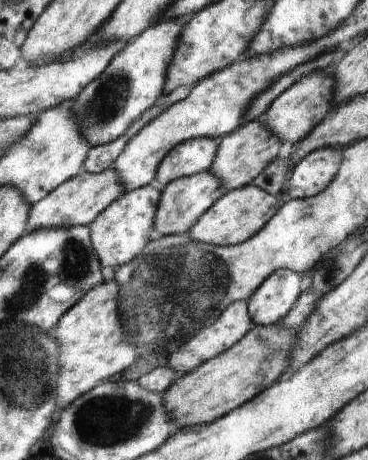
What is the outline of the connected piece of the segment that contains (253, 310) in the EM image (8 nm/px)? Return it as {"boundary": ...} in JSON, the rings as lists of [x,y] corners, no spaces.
{"boundary":[[[281,269],[269,276],[270,279],[265,279],[266,287],[262,287],[254,299],[247,301],[253,325],[271,326],[282,322],[301,294],[301,274]]]}

